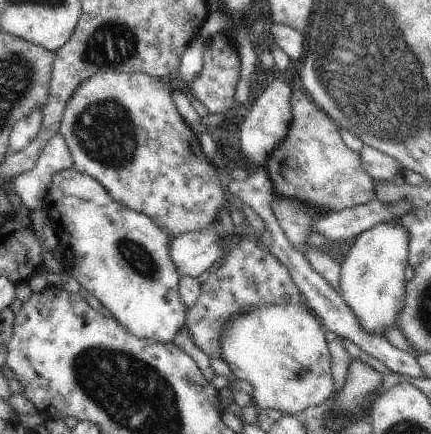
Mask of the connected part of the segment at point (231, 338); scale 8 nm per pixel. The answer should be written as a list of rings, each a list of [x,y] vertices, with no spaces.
[[[303,301],[296,304],[287,305],[270,305],[266,307],[259,307],[258,309],[251,309],[249,313],[243,313],[237,315],[234,319],[229,321],[229,324],[225,327],[225,332],[221,335],[223,360],[227,362],[230,370],[238,380],[246,380],[254,386],[254,393],[251,395],[254,404],[258,406],[258,409],[277,408],[283,410],[286,415],[297,415],[302,417],[302,412],[310,406],[320,406],[327,400],[333,398],[335,394],[335,380],[333,377],[333,370],[331,369],[331,354],[329,353],[327,343],[327,328],[318,320],[315,314],[309,312],[309,308]]]

